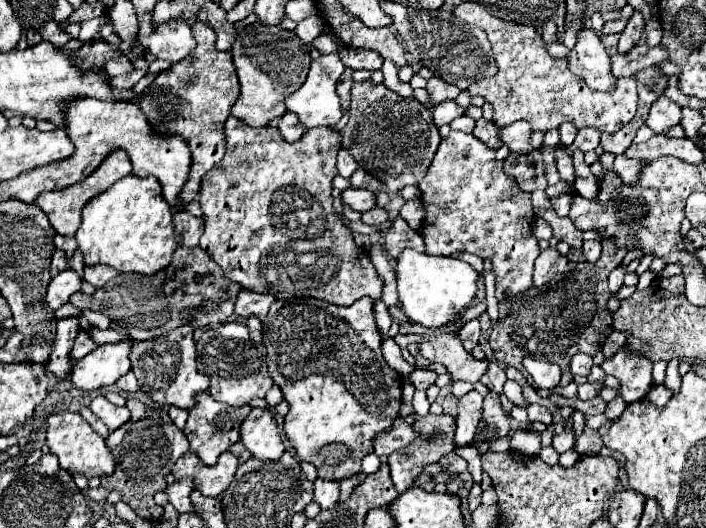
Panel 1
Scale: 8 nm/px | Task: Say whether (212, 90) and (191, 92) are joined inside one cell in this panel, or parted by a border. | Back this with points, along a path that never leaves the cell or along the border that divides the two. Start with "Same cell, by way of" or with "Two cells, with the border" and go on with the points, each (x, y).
Same cell, by way of (202, 90)

